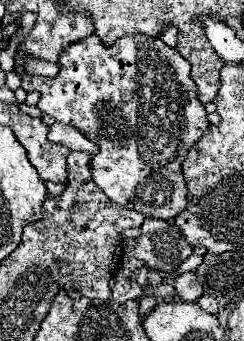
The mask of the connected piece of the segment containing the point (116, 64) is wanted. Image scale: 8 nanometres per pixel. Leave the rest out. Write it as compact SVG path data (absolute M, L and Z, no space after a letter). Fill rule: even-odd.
M92 34L60 54L60 72L54 78L22 74L22 88L26 92L38 92L38 108L52 116L56 122L72 124L84 132L100 152L92 156L90 172L100 190L116 204L142 212L148 218L170 220L186 208L186 180L182 174L182 162L190 148L210 128L204 104L198 100L198 90L190 78L190 62L180 56L176 48L166 46L160 38L136 34L122 36L112 46L104 46L102 40Z

